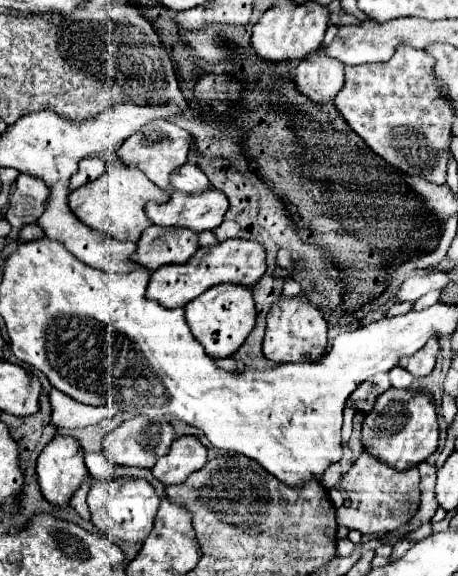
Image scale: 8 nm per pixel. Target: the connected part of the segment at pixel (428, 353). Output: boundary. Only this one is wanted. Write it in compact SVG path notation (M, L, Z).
M438 337L428 339L426 347L422 347L418 353L414 353L412 357L404 357L398 361L400 367L404 367L406 371L410 371L414 377L424 377L434 369L434 361L436 361L436 353L438 353L440 345L438 345Z

